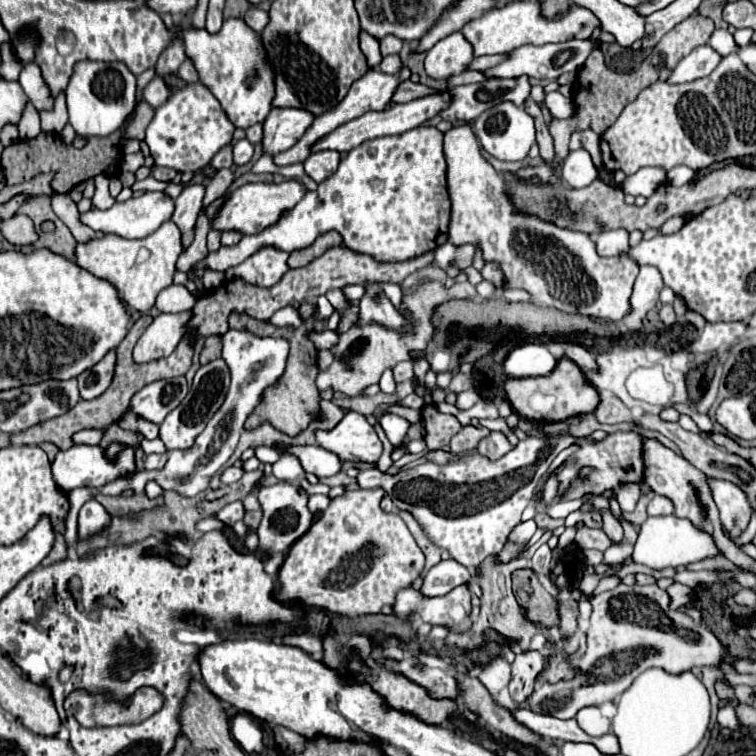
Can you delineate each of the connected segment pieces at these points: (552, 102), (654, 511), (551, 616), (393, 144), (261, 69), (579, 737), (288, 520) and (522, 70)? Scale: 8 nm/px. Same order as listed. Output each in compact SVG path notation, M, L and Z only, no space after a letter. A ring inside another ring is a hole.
M548 92L546 94L546 106L554 118L570 118L572 110L576 110L576 104L572 102L572 98L562 96L560 92Z
M654 496L648 504L648 516L666 516L666 514L674 514L674 506L666 496Z
M518 570L516 574L512 574L512 582L514 582L516 598L528 610L530 620L540 622L548 628L558 624L556 600L544 590L544 586L538 582L532 570Z
M418 126L416 130L408 130L398 136L374 138L352 148L348 156L342 158L332 178L318 184L316 192L308 192L296 204L296 210L284 214L284 218L280 218L276 226L270 226L260 234L242 236L242 240L236 246L230 248L222 246L220 250L210 252L204 260L196 262L192 270L188 270L188 278L200 282L206 270L226 272L228 268L242 264L262 246L276 246L284 252L306 248L316 240L316 236L328 230L340 232L344 244L354 252L370 254L380 262L402 262L444 244L448 238L448 222L450 222L450 198L446 190L446 160L442 152L442 132L438 132L434 126Z
M226 20L218 34L208 34L206 30L184 30L182 32L186 54L192 58L200 82L212 90L220 100L224 112L238 128L248 128L256 122L264 122L272 108L274 98L274 74L264 58L264 48L260 46L260 34L246 26L244 20Z
M514 706L512 710L512 716L518 724L530 728L532 732L544 736L544 738L552 738L552 740L558 740L558 742L594 742L596 744L596 738L588 736L574 718L570 720L560 720L560 718L554 718L550 714L536 714L532 712L530 708L524 708L524 706Z
M278 482L274 486L260 488L258 500L260 500L262 512L264 512L264 518L262 518L260 528L258 528L260 548L266 550L268 554L286 552L312 524L312 514L306 508L308 496L306 496L306 492L302 488L296 488L296 486L286 484L286 482Z
M568 40L562 44L548 44L548 46L520 46L516 50L512 50L508 54L508 58L486 70L484 76L486 78L520 78L520 76L528 76L528 78L538 78L538 80L558 80L558 76L562 76L564 72L576 72L580 70L580 66L586 62L588 54L592 52L592 48L598 42L584 42L584 40Z

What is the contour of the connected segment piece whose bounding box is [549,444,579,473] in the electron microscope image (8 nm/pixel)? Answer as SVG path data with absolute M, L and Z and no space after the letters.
M572 444L568 448L564 449L562 452L558 453L552 461L552 464L550 465L549 473L553 472L558 466L564 463L578 449L579 447L576 446L576 444Z

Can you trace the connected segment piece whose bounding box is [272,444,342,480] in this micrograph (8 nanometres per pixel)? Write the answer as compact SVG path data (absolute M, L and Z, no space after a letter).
M274 444L272 446L276 452L280 454L290 454L296 456L304 468L306 474L314 474L320 480L322 478L330 478L336 476L338 472L342 472L342 460L320 448L320 446L296 446L296 444Z

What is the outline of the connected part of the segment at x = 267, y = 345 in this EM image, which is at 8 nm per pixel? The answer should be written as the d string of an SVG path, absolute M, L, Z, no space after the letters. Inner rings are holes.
M228 330L222 336L222 358L226 360L230 374L232 374L232 384L228 390L228 396L222 404L222 408L212 416L212 420L208 422L208 426L204 428L204 432L196 438L194 446L190 450L184 452L176 452L170 450L168 452L168 462L164 468L160 470L140 470L134 474L134 478L120 478L120 482L112 482L112 486L104 486L104 490L84 490L84 488L76 488L70 492L70 510L68 510L68 518L66 518L66 531L64 537L68 548L72 548L77 540L78 513L82 504L92 498L94 494L102 492L102 494L120 494L124 490L134 490L134 492L142 492L146 482L154 480L162 490L172 490L184 498L194 498L200 492L204 492L210 482L212 476L216 472L220 472L226 462L230 460L230 456L234 454L240 434L244 430L244 422L248 418L248 414L256 408L256 402L260 402L260 394L264 390L264 386L270 386L272 382L276 382L276 378L280 378L280 374L284 372L286 366L286 356L288 356L288 342L284 338L256 338L254 334L248 332L240 332L240 330Z

